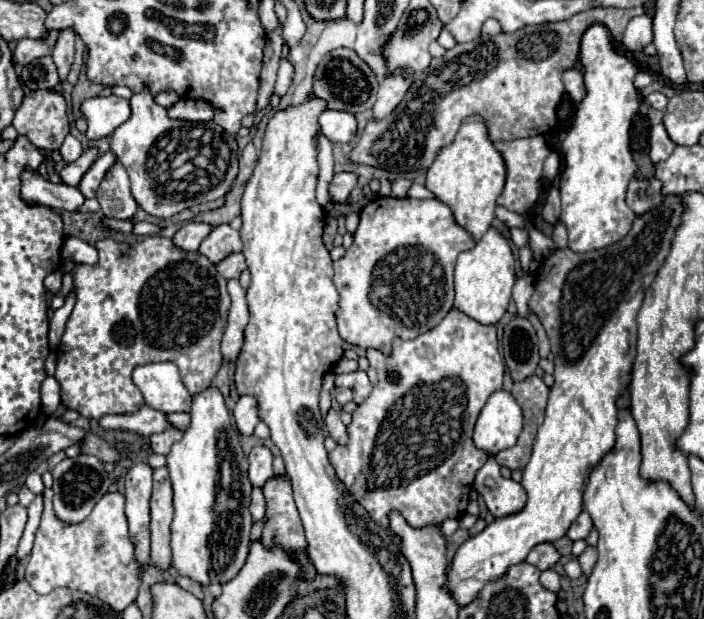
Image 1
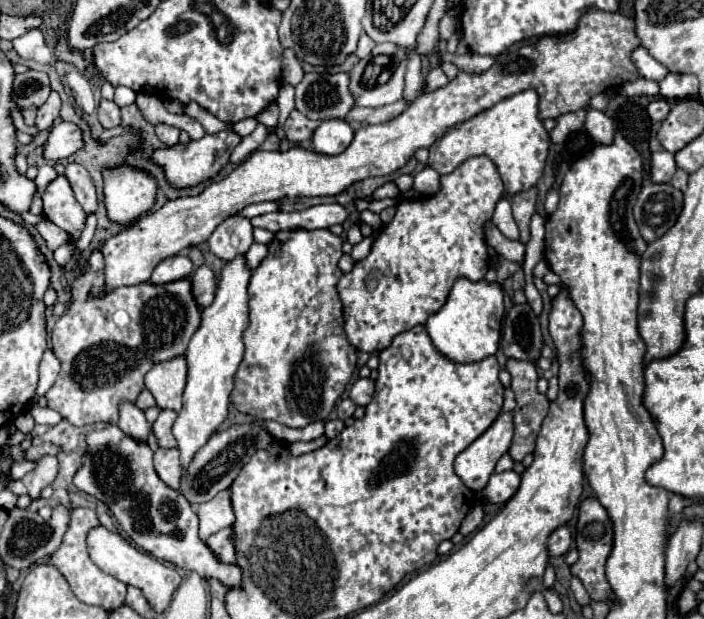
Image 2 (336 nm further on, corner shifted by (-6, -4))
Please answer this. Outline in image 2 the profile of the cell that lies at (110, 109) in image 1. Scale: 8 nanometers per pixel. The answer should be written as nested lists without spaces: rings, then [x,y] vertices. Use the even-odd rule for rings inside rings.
[[[61,122],[51,128],[51,134],[43,146],[43,158],[59,162],[69,158],[81,146],[83,146],[81,130],[71,122]]]

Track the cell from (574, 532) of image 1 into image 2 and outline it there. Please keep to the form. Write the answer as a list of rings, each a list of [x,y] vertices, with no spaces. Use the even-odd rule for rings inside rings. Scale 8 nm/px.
[[[559,526],[551,532],[549,540],[547,540],[547,552],[549,556],[561,556],[569,550],[571,546],[571,534],[569,534],[569,528],[567,526]]]

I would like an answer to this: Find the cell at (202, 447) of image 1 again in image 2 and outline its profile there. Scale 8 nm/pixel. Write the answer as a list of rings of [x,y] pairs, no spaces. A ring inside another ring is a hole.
[[[245,254],[225,262],[221,276],[217,280],[215,300],[209,308],[201,312],[201,326],[193,334],[189,348],[185,352],[189,374],[183,392],[183,408],[173,422],[173,436],[177,438],[181,464],[187,468],[191,456],[209,440],[209,436],[227,418],[229,394],[233,390],[233,376],[243,360],[243,332],[249,326],[249,306],[247,306],[247,284],[251,278],[251,268],[247,268]]]

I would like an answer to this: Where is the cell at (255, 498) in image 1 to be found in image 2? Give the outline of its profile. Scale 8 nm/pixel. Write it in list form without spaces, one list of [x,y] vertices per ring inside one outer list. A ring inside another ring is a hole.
[[[223,528],[223,532],[211,534],[205,540],[207,548],[213,552],[213,556],[223,564],[235,564],[235,548],[231,544],[231,528]]]

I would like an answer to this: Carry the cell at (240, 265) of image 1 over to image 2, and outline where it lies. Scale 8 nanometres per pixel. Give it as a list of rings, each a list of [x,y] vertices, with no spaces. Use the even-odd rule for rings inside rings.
[[[199,266],[191,276],[191,292],[199,308],[207,308],[215,296],[217,278],[207,266]]]

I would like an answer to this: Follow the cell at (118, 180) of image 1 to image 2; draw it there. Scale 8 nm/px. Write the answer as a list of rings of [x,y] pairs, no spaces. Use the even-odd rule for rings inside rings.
[[[101,100],[99,104],[99,122],[103,128],[115,128],[121,124],[121,108],[111,100]]]

